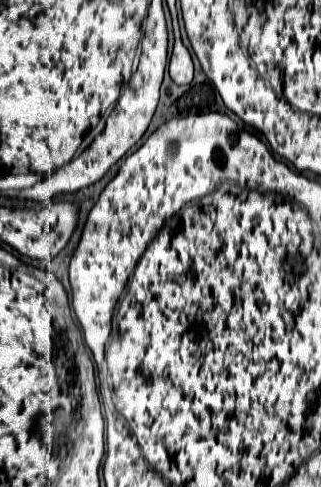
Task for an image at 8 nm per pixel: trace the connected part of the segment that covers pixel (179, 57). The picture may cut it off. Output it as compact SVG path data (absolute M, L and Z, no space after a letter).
M175 31L175 45L173 45L173 53L169 59L169 77L177 85L191 83L191 79L193 79L193 61L191 61L189 51L181 43L179 31Z

